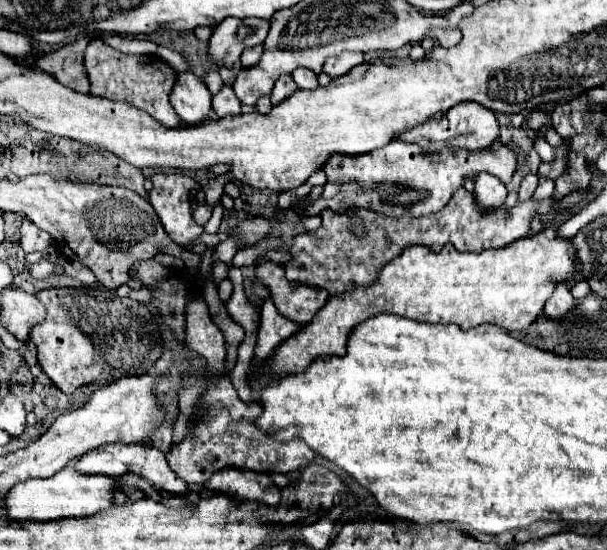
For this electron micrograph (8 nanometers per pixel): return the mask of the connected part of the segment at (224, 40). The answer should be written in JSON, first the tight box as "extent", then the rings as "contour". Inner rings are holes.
{"extent":[209,18,271,68],"contour":[[[225,18],[209,40],[209,56],[213,62],[231,68],[245,48],[267,38],[271,22],[263,18]]]}

